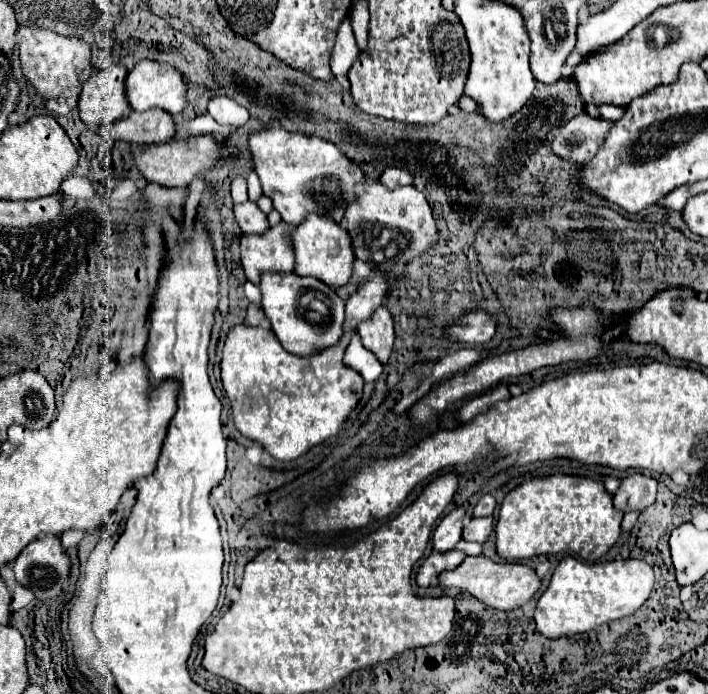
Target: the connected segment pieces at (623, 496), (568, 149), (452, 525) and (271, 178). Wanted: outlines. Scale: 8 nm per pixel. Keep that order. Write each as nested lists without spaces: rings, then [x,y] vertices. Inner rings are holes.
[[[632,473],[622,479],[622,485],[614,495],[614,505],[624,513],[632,509],[642,511],[648,505],[652,505],[654,499],[656,499],[656,479],[642,473]]]
[[[580,113],[568,121],[554,137],[552,151],[564,159],[574,159],[580,163],[590,161],[600,151],[600,145],[604,145],[604,137],[612,125],[614,121]]]
[[[456,507],[454,511],[450,511],[438,523],[438,527],[434,531],[434,537],[432,537],[432,543],[434,543],[436,551],[448,551],[448,549],[456,547],[456,543],[462,537],[462,521],[464,521],[464,517],[466,517],[464,507]]]
[[[262,129],[254,131],[250,135],[250,151],[252,159],[256,161],[256,173],[260,177],[264,195],[268,195],[274,201],[274,209],[282,215],[286,223],[300,223],[308,213],[320,213],[320,217],[332,217],[336,223],[342,221],[344,209],[356,199],[356,185],[366,185],[368,177],[362,171],[358,163],[352,163],[332,141],[314,137],[314,135],[302,135],[302,133],[290,133],[286,129]]]

